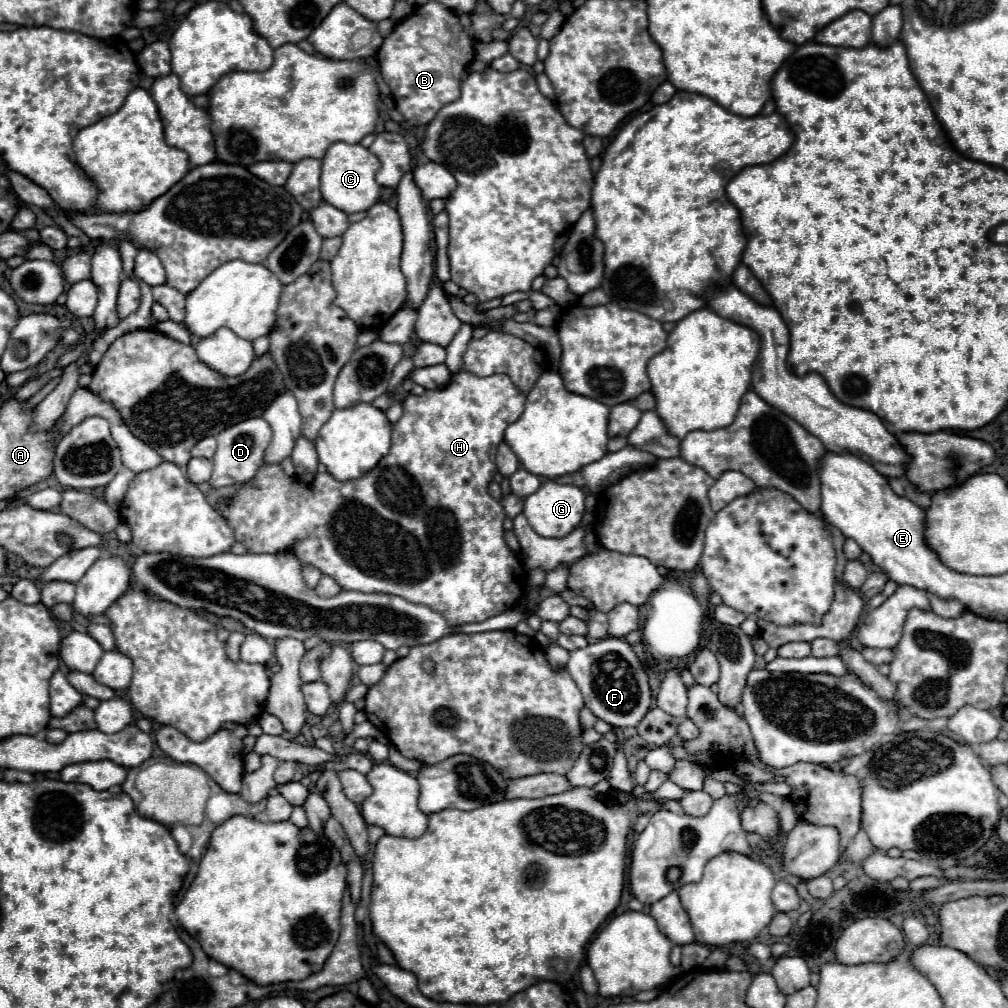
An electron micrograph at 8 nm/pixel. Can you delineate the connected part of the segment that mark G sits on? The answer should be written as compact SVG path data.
M546 480L534 494L524 500L524 516L528 518L532 530L544 538L564 538L582 522L584 514L584 498L586 494L578 486L558 484L554 480Z

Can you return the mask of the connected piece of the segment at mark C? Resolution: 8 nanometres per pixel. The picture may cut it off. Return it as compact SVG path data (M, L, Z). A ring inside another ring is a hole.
M334 142L322 160L322 174L320 174L322 198L346 214L368 210L372 204L376 204L380 200L382 186L376 184L376 180L374 180L378 168L380 168L380 162L368 148L364 148L360 144Z

